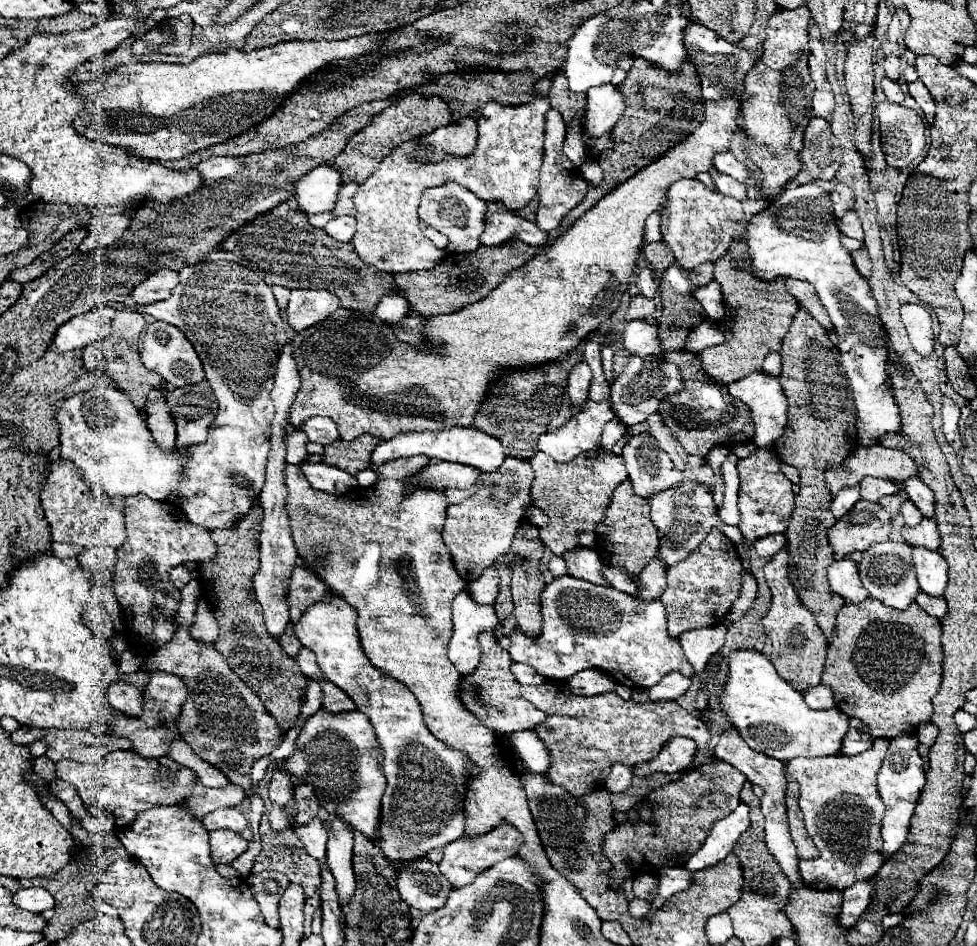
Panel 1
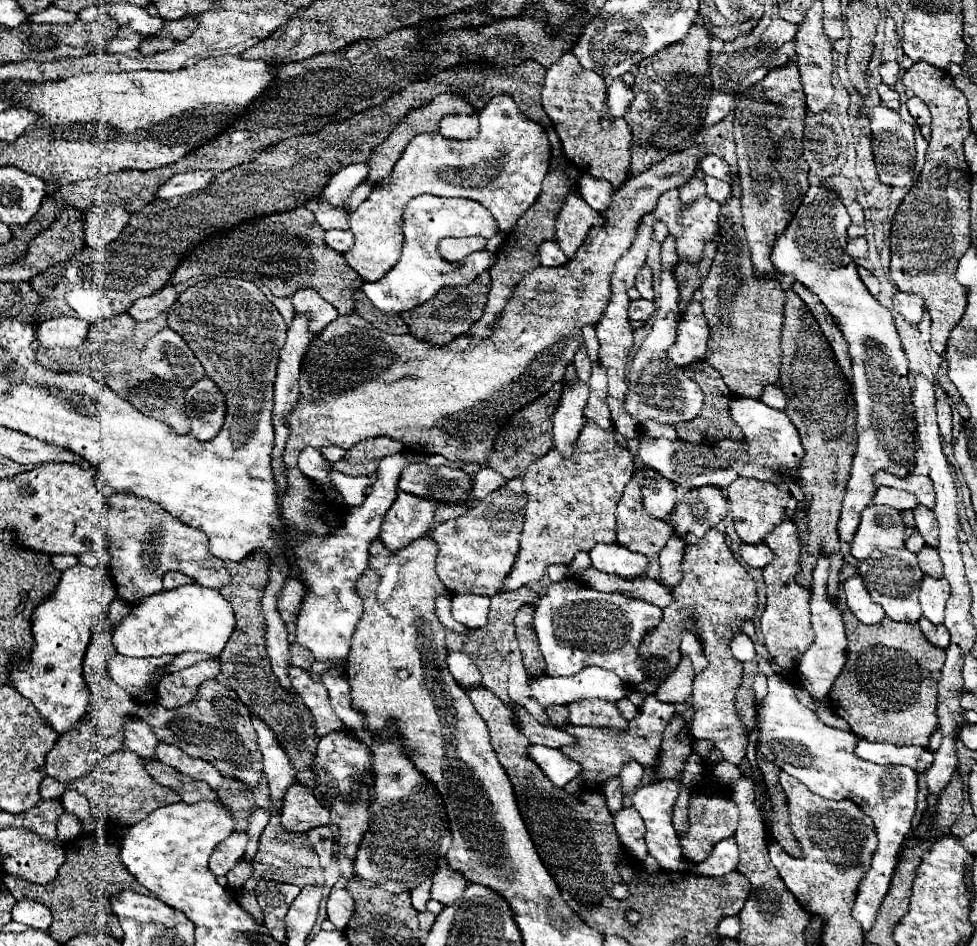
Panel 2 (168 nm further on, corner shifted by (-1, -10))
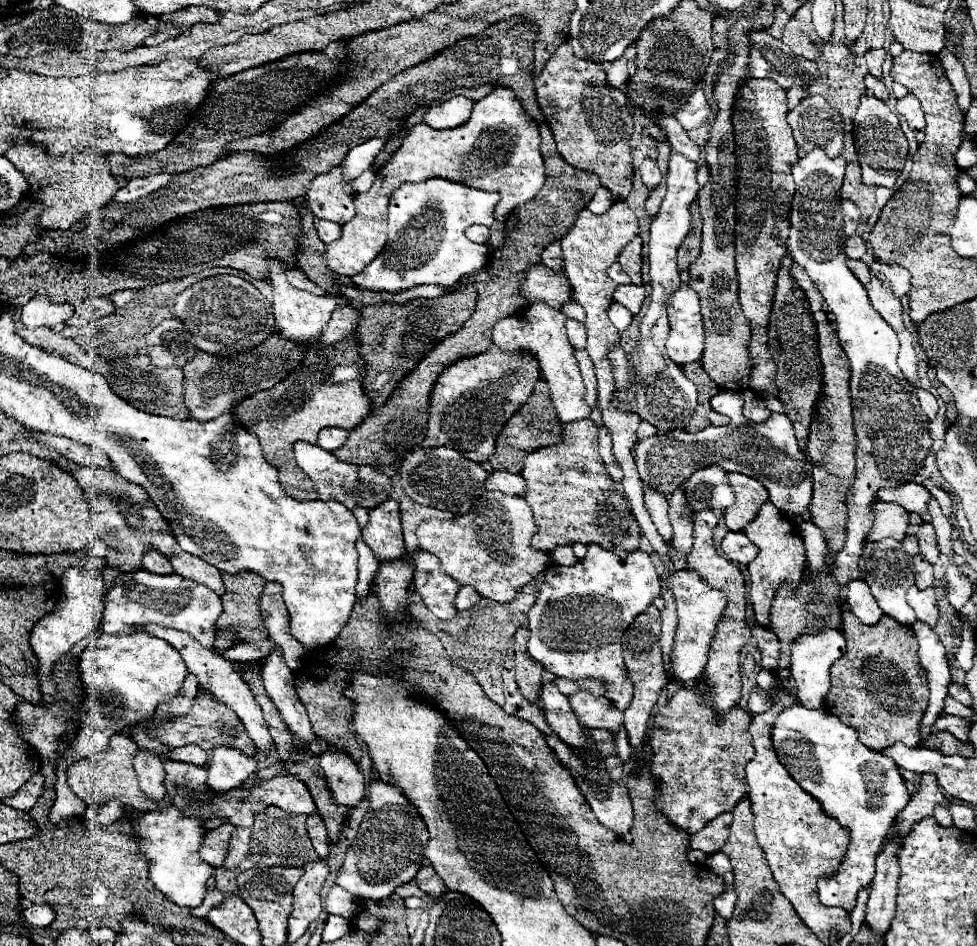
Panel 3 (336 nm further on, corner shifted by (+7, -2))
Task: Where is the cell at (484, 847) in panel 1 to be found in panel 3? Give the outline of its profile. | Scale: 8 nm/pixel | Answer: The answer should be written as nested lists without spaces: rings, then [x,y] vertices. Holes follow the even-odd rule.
[[[430,865],[428,867],[420,867],[420,871],[416,873],[416,883],[430,897],[440,897],[446,891],[444,883],[440,883],[440,877],[436,875],[436,871],[432,871]]]

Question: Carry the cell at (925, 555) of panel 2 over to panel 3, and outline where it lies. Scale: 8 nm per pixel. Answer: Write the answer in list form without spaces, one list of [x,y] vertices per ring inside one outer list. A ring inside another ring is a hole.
[[[916,555],[914,557],[914,567],[916,567],[916,587],[926,589],[926,587],[934,587],[934,569],[932,565],[926,561],[924,555]]]

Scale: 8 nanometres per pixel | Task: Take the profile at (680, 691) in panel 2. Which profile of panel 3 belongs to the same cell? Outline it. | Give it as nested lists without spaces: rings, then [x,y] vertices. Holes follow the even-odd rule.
[[[680,569],[672,573],[668,583],[678,607],[678,631],[672,653],[672,675],[680,683],[692,683],[704,673],[704,667],[708,663],[710,641],[716,633],[716,625],[726,609],[728,599],[724,591],[718,591],[716,587],[704,583],[704,579],[694,569]]]

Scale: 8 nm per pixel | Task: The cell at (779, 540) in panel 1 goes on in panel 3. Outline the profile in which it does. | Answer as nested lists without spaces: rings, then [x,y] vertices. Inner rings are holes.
[[[728,531],[720,543],[724,555],[728,561],[732,563],[742,563],[748,565],[754,557],[756,557],[756,545],[750,543],[750,539],[740,531],[740,533],[732,533]]]

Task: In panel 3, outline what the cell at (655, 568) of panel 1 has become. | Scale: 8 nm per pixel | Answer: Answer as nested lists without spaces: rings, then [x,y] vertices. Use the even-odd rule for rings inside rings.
[[[678,489],[670,497],[670,523],[674,529],[674,539],[670,543],[672,549],[688,553],[692,549],[692,533],[694,533],[694,511],[690,509],[684,491]]]

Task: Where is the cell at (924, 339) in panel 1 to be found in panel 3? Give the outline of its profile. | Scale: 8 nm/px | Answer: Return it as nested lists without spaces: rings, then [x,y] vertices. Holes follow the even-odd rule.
[[[874,257],[872,263],[870,263],[870,271],[878,279],[884,279],[886,283],[890,283],[892,291],[898,297],[906,297],[908,295],[908,291],[910,291],[910,273],[902,265],[898,265],[898,263],[884,263],[878,257]]]

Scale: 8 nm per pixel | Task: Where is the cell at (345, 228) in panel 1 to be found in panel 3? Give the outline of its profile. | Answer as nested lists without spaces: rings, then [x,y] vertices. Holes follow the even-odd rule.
[[[318,221],[316,223],[316,231],[318,231],[318,237],[324,241],[324,243],[332,243],[334,239],[340,237],[340,231],[342,227],[332,223],[332,221]]]

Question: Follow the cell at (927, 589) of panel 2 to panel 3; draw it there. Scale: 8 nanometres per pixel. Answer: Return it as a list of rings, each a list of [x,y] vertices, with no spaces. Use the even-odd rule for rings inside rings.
[[[910,587],[908,589],[908,605],[916,611],[918,621],[926,623],[928,627],[936,627],[936,623],[940,619],[940,611],[938,611],[938,601],[936,601],[934,589],[918,591],[916,587]]]

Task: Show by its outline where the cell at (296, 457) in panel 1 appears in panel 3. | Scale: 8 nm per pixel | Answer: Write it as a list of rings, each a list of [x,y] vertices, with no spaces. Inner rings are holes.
[[[304,441],[294,443],[294,453],[296,453],[296,463],[316,483],[318,499],[338,501],[350,511],[354,507],[364,507],[364,509],[370,511],[370,509],[382,505],[384,501],[388,501],[392,497],[392,479],[388,475],[384,475],[382,471],[370,467],[370,465],[354,465],[354,463],[338,461],[334,457],[334,453],[324,451],[322,447],[310,445],[310,443],[304,443]]]

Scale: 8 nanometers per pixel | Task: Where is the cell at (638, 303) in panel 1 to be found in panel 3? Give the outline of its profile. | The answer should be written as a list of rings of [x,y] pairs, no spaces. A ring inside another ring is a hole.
[[[632,283],[630,285],[620,285],[614,291],[614,301],[620,303],[620,305],[624,305],[632,315],[638,315],[640,313],[644,299],[646,299],[644,285],[640,285],[640,287],[636,287]]]

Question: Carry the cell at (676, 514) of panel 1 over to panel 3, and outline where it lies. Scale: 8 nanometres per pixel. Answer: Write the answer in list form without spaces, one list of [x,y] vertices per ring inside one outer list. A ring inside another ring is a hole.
[[[708,465],[694,471],[684,483],[688,503],[694,511],[726,509],[734,503],[728,473],[720,465]]]

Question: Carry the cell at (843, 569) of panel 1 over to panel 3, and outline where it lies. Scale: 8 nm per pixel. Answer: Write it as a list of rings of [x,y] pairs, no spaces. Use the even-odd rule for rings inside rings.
[[[858,579],[848,585],[848,599],[846,603],[850,605],[850,611],[864,623],[864,625],[876,625],[884,611],[878,607],[876,599],[870,593],[870,587]]]

